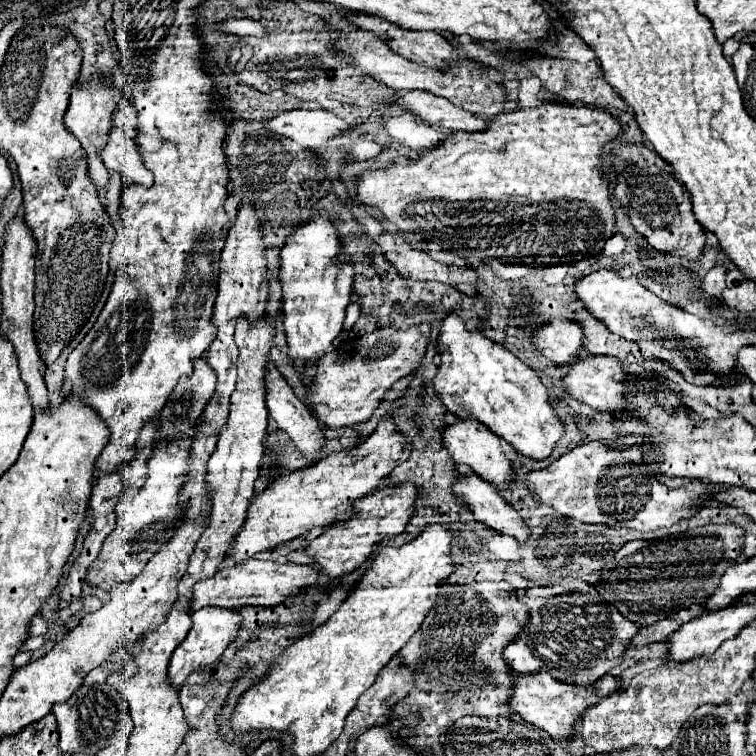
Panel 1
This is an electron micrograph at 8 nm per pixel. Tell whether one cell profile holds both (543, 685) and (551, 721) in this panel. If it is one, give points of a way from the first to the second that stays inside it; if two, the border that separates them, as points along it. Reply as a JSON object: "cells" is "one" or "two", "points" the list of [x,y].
{"cells":"one","points":[[545,707]]}

